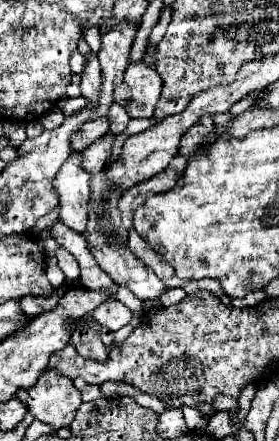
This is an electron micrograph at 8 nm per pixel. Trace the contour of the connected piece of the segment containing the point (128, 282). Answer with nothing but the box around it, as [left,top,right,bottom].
[86,175,166,301]

